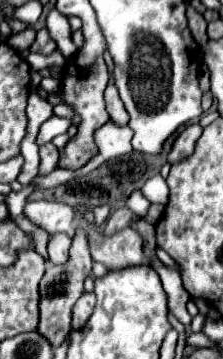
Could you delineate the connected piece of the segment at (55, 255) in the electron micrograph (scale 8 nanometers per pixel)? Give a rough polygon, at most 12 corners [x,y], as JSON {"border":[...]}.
{"border":[[51,234],[47,244],[51,264],[69,260],[71,238]]}

